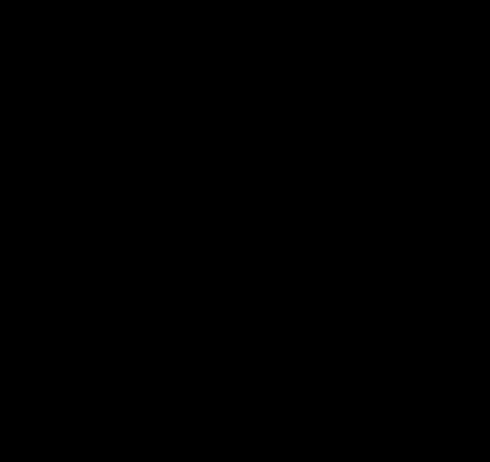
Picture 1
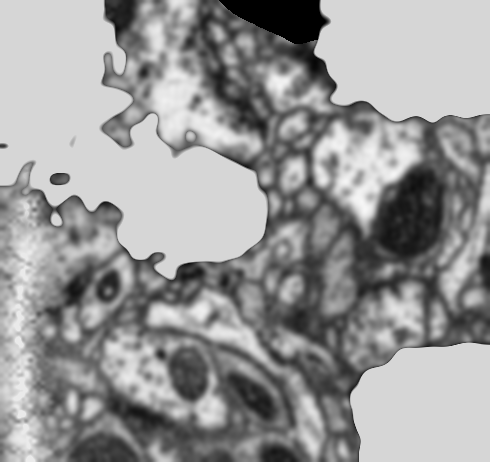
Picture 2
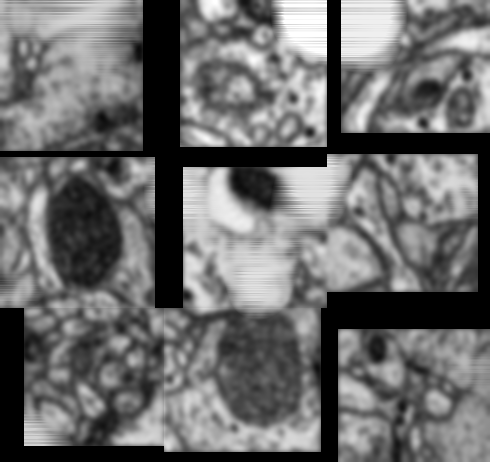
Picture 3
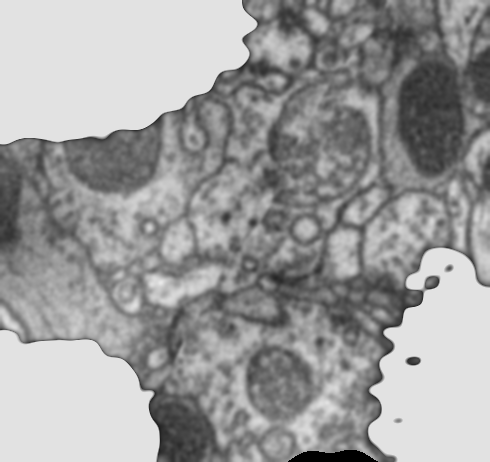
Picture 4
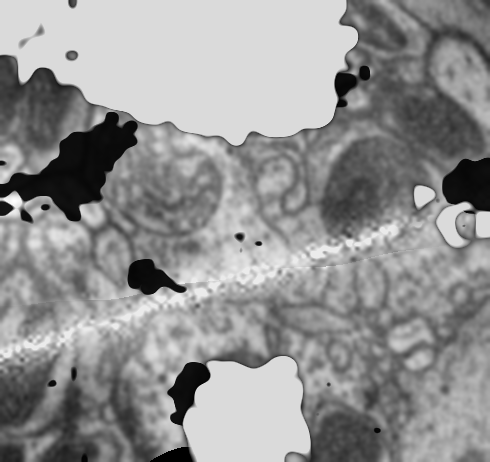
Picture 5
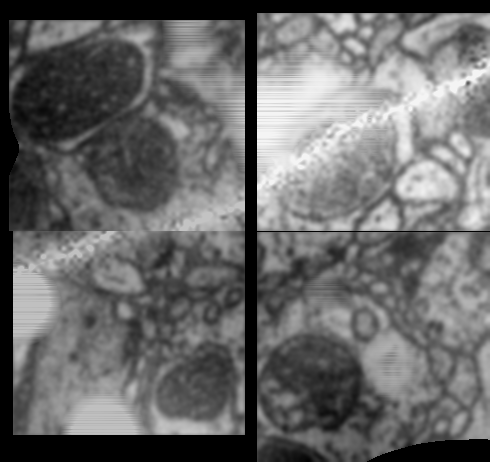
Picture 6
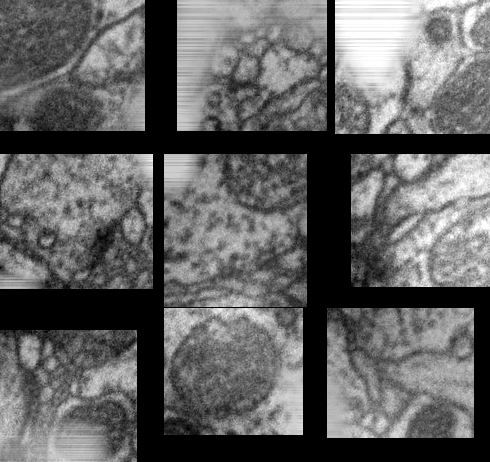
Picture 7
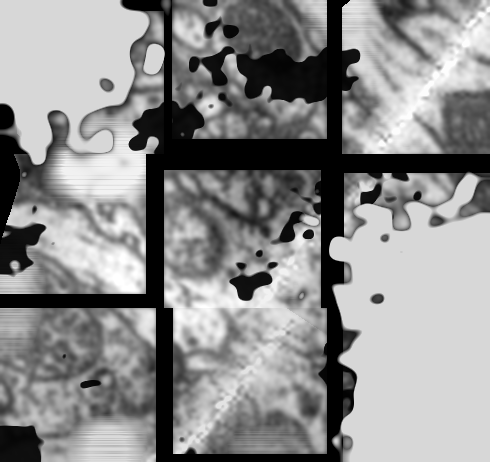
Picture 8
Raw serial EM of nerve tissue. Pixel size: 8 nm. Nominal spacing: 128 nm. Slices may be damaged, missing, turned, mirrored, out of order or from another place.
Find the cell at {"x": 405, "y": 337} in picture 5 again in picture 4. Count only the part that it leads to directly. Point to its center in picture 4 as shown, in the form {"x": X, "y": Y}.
{"x": 160, "y": 290}

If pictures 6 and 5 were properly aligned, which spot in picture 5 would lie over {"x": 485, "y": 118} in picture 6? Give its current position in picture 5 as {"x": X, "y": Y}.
{"x": 9, "y": 124}

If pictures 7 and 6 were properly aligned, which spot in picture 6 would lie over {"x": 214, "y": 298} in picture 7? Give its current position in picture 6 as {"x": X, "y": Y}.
{"x": 283, "y": 295}

